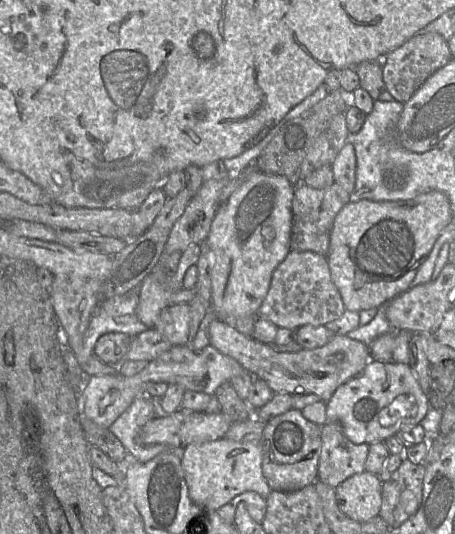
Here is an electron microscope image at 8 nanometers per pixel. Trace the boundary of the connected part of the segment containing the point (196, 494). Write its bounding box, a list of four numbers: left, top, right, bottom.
[182,437,272,512]

